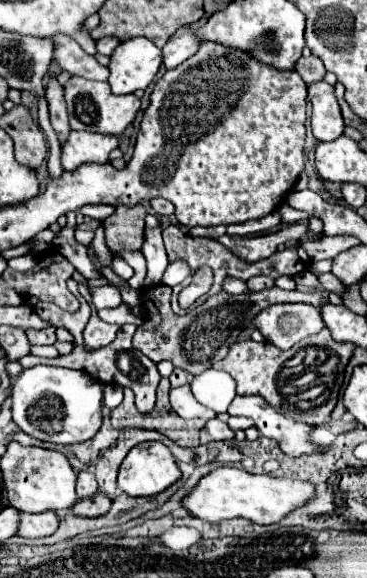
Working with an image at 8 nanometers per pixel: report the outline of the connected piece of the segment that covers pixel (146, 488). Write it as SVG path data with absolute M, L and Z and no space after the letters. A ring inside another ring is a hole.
M159 441L135 445L119 467L117 487L131 497L157 495L175 483L181 471L171 451Z

